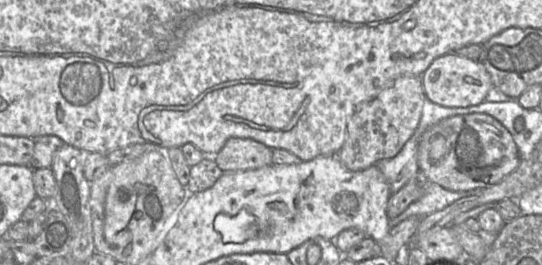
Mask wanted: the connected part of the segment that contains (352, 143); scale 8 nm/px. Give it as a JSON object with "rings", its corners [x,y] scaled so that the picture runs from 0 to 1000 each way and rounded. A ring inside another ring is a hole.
{"rings":[[[747,283],[732,294],[694,366],[657,411],[640,464],[637,532],[622,592],[649,645],[666,645],[697,608],[731,589],[766,498],[777,445],[784,347],[777,291]]]}

